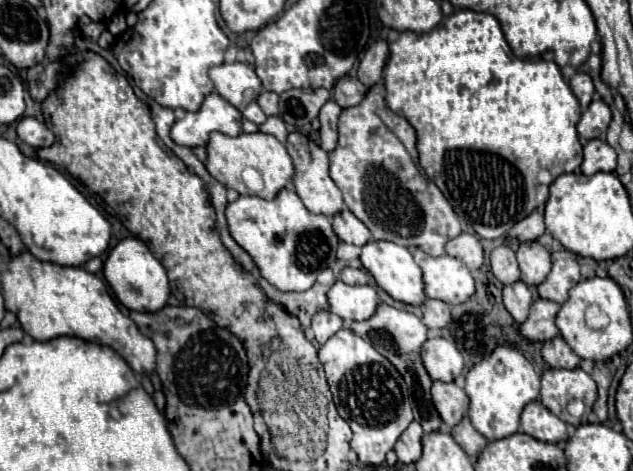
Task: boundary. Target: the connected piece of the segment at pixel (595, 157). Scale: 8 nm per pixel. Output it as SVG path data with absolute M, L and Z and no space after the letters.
M588 140L584 146L584 162L582 172L592 176L596 172L612 172L616 168L616 152L604 140Z

